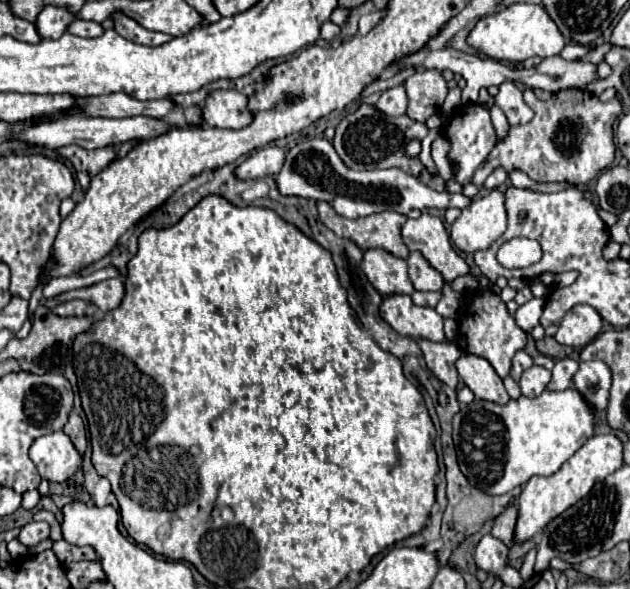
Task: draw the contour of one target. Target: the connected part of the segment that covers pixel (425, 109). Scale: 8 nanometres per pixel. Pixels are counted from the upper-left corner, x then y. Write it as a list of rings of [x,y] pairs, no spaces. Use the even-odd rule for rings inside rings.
[[[415,71],[405,81],[405,89],[409,97],[407,115],[421,123],[425,123],[431,115],[441,113],[443,101],[449,93],[441,71]]]

